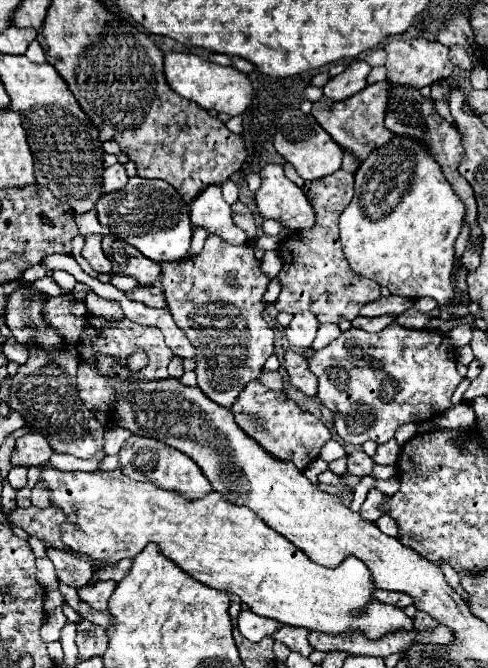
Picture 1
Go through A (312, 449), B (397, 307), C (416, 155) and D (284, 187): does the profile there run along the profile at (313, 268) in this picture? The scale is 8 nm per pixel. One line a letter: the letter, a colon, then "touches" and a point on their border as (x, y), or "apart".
A: apart
B: touches (367, 303)
C: touches (341, 241)
D: touches (305, 196)

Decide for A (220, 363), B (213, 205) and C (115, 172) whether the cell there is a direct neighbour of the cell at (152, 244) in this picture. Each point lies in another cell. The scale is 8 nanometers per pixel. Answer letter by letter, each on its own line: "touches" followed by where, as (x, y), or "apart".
A: touches (173, 260)
B: touches (189, 214)
C: touches (119, 189)

